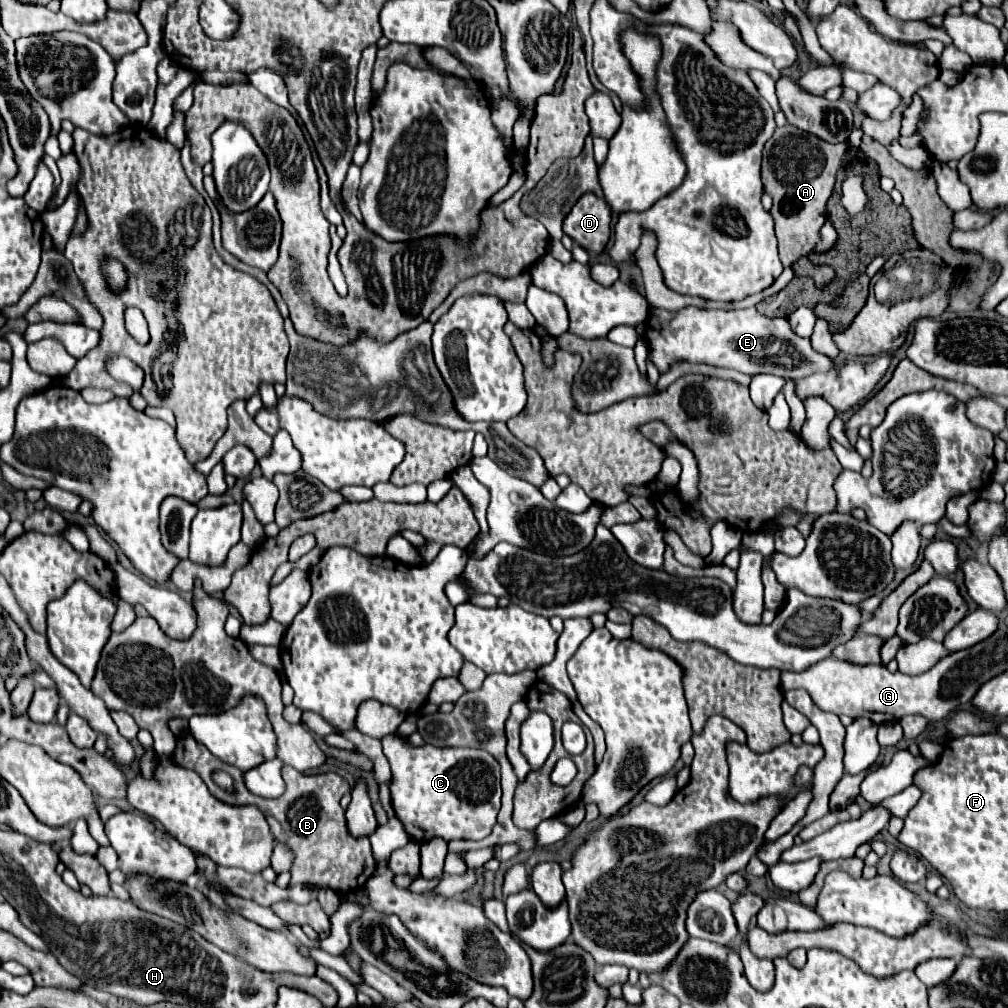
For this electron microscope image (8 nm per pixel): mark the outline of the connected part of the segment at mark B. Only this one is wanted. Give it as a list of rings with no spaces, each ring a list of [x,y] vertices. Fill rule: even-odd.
[[[184,735],[178,739],[178,765],[196,771],[204,783],[208,785],[210,793],[220,801],[230,805],[256,805],[272,813],[280,825],[284,827],[284,841],[294,849],[296,859],[292,863],[292,881],[290,885],[308,883],[308,885],[328,885],[334,891],[352,891],[358,889],[368,873],[368,869],[376,869],[376,859],[370,847],[368,837],[352,837],[346,825],[344,809],[340,807],[340,799],[344,793],[350,791],[350,785],[344,777],[336,773],[320,773],[320,775],[304,775],[294,767],[286,765],[282,769],[282,777],[286,781],[286,793],[278,799],[264,799],[250,793],[242,781],[242,771],[222,763],[216,759],[202,743],[192,739],[192,735]],[[212,771],[226,771],[234,779],[234,791],[226,793],[212,781]]]

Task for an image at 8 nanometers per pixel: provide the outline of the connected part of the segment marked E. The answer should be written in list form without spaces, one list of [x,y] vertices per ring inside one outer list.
[[[652,309],[652,315],[646,321],[646,339],[652,351],[652,361],[660,373],[668,371],[668,367],[676,361],[690,361],[732,367],[750,377],[758,373],[772,373],[798,381],[814,373],[826,373],[836,365],[836,359],[818,353],[808,337],[798,337],[786,317],[764,317],[756,309]]]

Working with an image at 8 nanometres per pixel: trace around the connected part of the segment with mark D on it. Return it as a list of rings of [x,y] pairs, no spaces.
[[[584,193],[564,219],[564,233],[592,253],[602,253],[610,239],[610,207],[594,193]]]

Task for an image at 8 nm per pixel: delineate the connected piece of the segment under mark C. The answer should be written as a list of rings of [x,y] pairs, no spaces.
[[[388,735],[382,739],[384,755],[392,765],[392,775],[396,775],[396,783],[392,783],[392,807],[398,819],[404,823],[410,839],[420,843],[430,841],[432,837],[442,837],[446,841],[452,839],[484,839],[492,833],[496,823],[496,815],[500,811],[500,765],[498,761],[484,749],[452,749],[452,747],[410,747],[404,739],[396,739]]]

